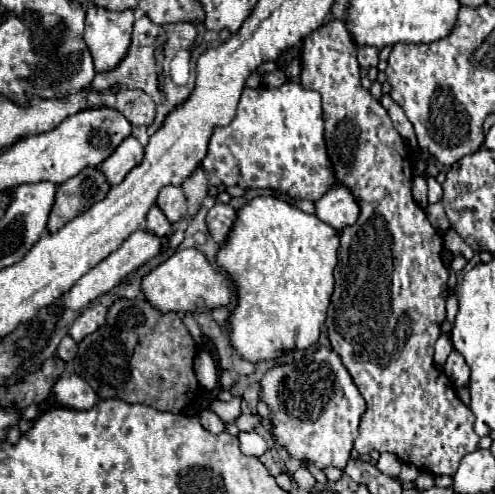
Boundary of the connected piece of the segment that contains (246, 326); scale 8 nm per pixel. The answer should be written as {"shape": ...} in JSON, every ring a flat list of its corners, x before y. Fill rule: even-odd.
{"shape":[[255,196,253,200,245,202,239,210,237,210,237,218,235,218,235,228,231,228,231,236,227,236,227,244,223,244,217,252,217,264,231,276,231,280,235,282,235,288,237,288,237,306,233,308,233,312,229,314,227,318,227,324,229,324,229,344,231,348,245,360,257,364,261,360,273,360,285,352,295,352,295,350,305,350,309,348,311,344,315,344,319,340,319,334,321,334,321,326,325,324,325,318,327,318,327,308,329,308,329,302,331,302,331,294,333,294,333,270,337,266,337,248,339,248,339,232,325,224,323,220,319,220,315,214,305,214,303,210,299,210,297,206,293,206,291,202,287,200,281,200,281,198,275,198,275,196]]}

